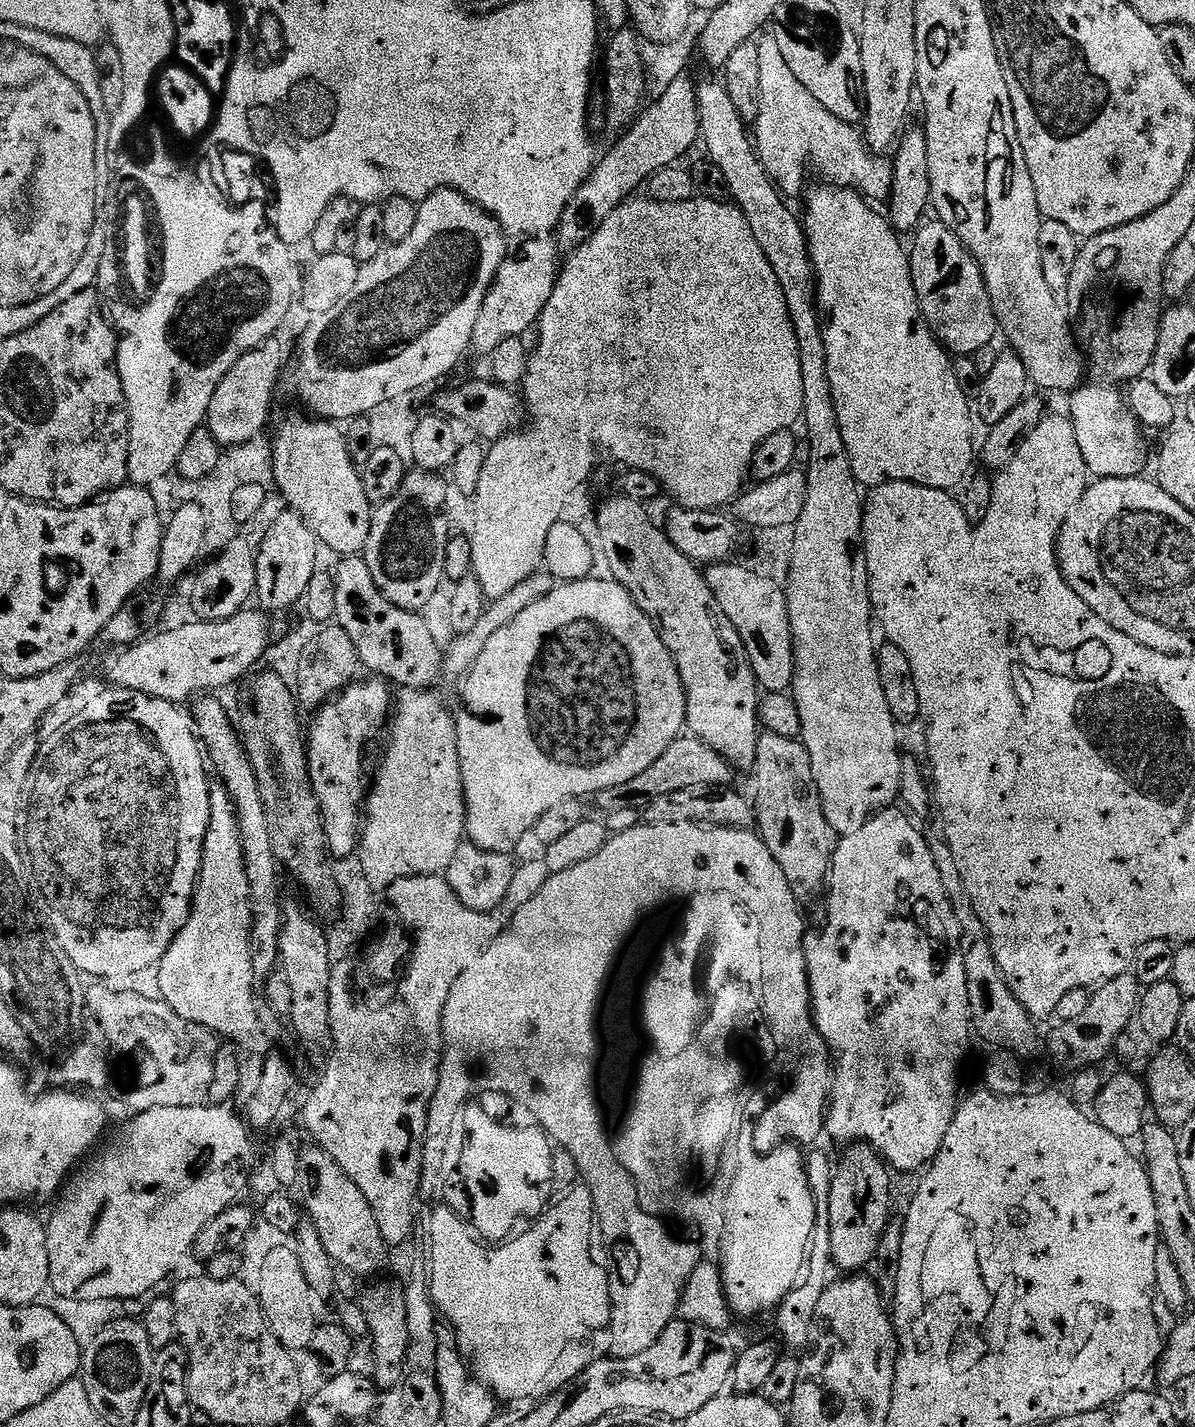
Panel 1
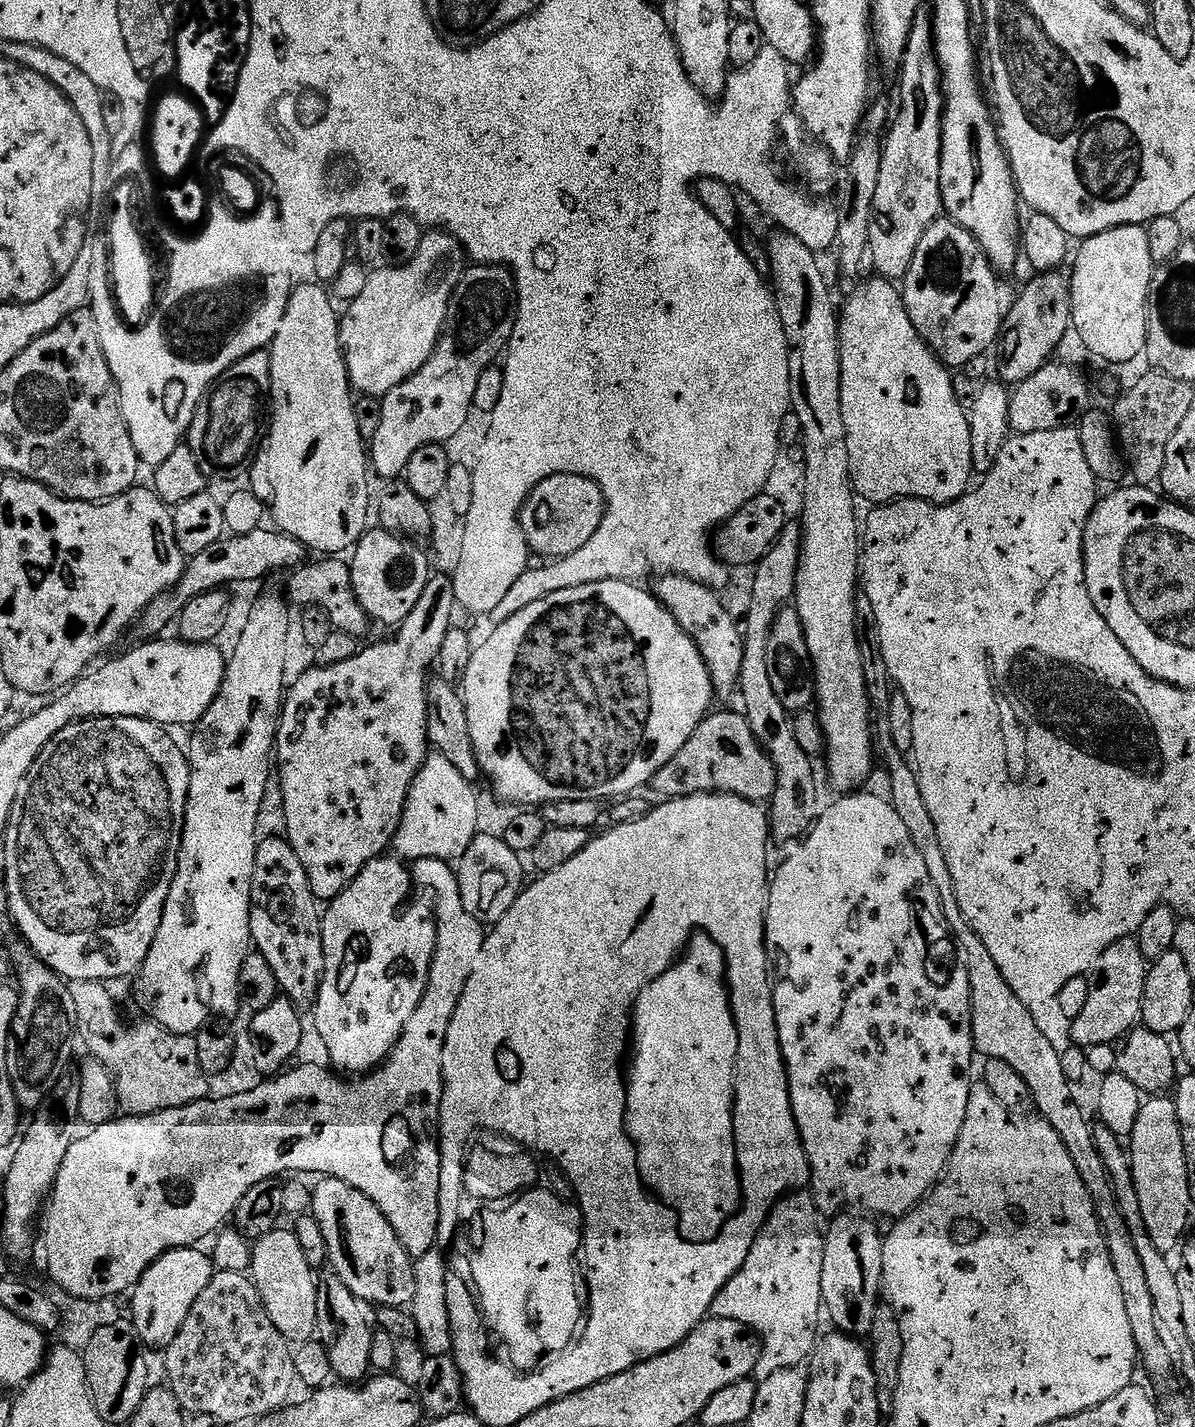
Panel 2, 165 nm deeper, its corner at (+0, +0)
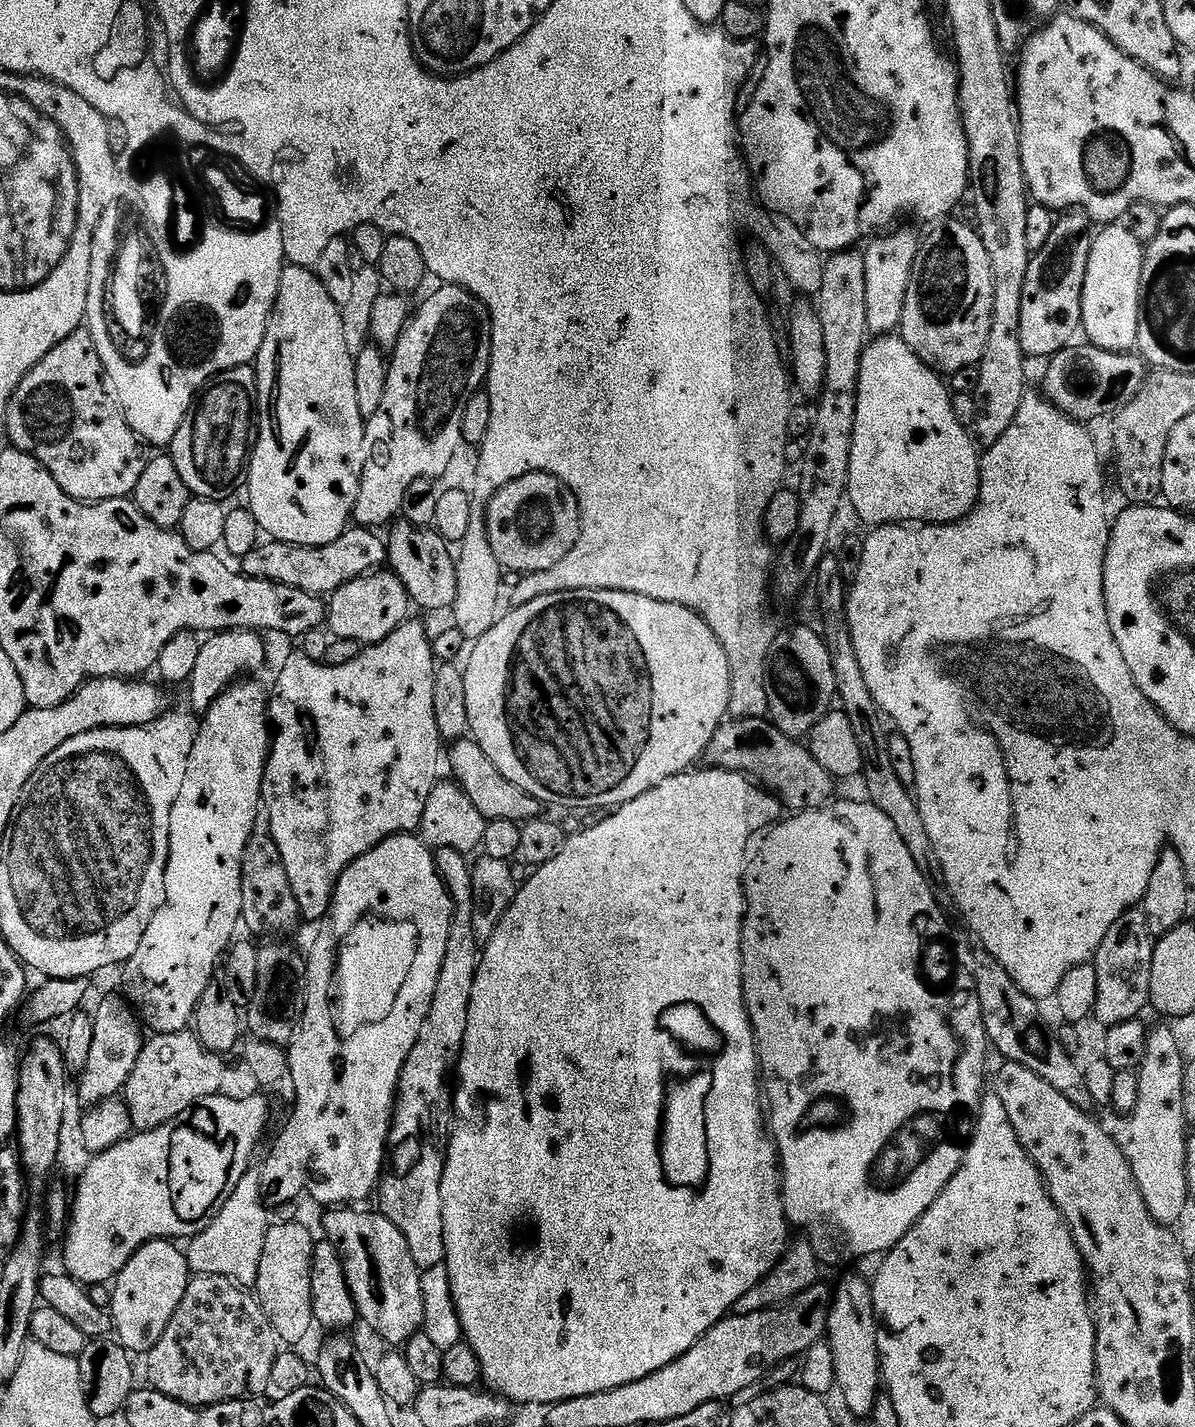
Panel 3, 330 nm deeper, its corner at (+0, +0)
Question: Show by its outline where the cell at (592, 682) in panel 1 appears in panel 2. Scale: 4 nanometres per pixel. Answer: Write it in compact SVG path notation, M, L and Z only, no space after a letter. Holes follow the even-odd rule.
M617 578L594 582L586 586L574 586L570 590L558 590L558 594L550 594L538 602L530 602L530 606L526 606L526 610L518 610L518 614L514 614L514 618L506 618L501 624L495 625L491 629L493 632L481 644L479 642L475 645L472 657L470 658L470 664L466 669L462 681L462 699L466 706L466 718L470 722L470 738L474 738L474 754L480 763L481 773L486 777L486 780L488 776L493 790L506 803L520 804L516 806L543 806L550 802L558 802L559 800L598 800L608 802L613 798L627 798L639 793L641 791L640 787L643 784L644 787L651 785L652 776L658 774L658 770L662 770L662 766L666 766L666 762L670 762L670 758L674 758L674 754L678 754L678 750L682 750L682 746L686 746L686 741L690 739L690 734L694 734L694 730L698 730L698 726L704 721L704 717L709 715L710 709L713 707L711 704L712 696L714 697L714 689L712 687L712 679L710 678L710 670L706 666L706 662L702 658L698 646L694 646L694 642L686 634L686 630L682 630L682 626L678 626L676 619L664 609L663 604L656 599L655 595L649 589L647 592L646 589L639 588L636 584L627 584L624 580L627 579Z

